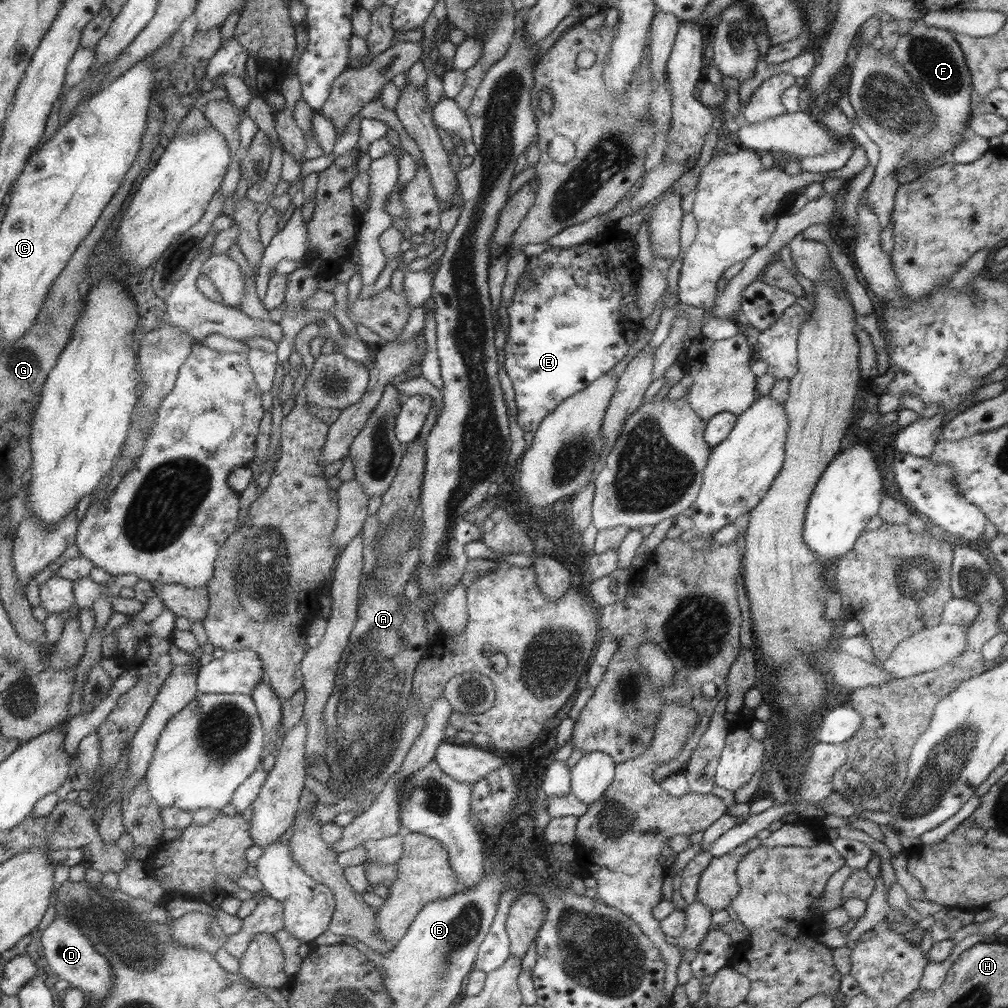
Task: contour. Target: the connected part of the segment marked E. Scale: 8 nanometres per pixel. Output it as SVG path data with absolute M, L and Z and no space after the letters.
M612 223L612 225L610 225L610 230L607 232L595 234L593 238L589 238L589 240L577 244L577 246L543 251L536 254L536 256L529 256L525 264L525 270L521 273L521 276L519 276L519 279L515 284L514 296L511 303L506 308L507 316L509 317L509 334L506 337L505 347L503 348L505 353L503 366L514 390L516 422L523 431L535 432L537 426L541 423L541 420L543 420L545 416L548 416L562 400L569 398L569 396L573 396L573 394L579 392L579 390L583 390L583 388L587 387L588 384L591 384L593 380L599 378L599 376L603 376L605 372L612 370L613 366L621 361L627 353L627 349L635 342L636 331L641 327L641 322L643 320L635 305L636 280L640 267L639 264L637 264L634 252L623 252L623 250L619 248L619 243L627 241L629 236L617 236L614 233L614 230L615 223Z

